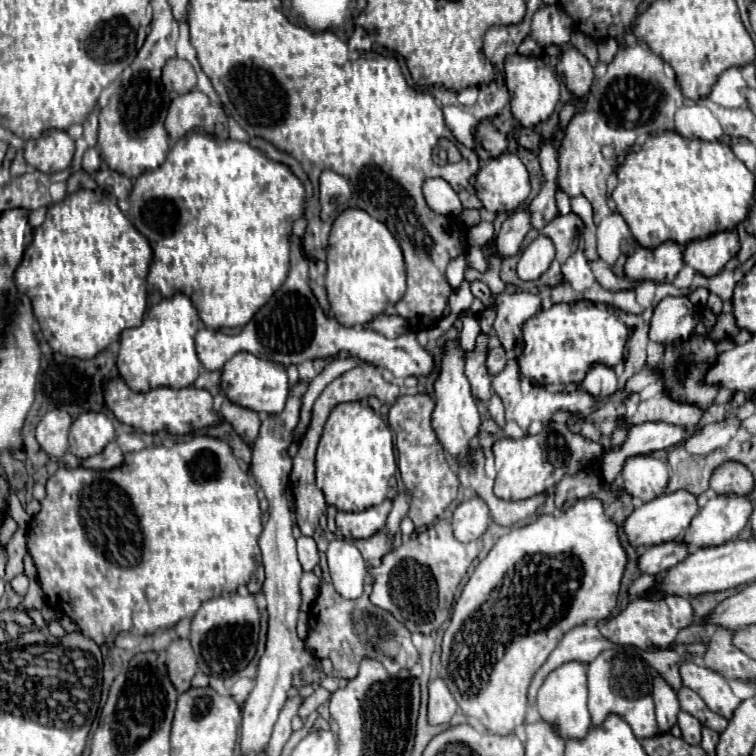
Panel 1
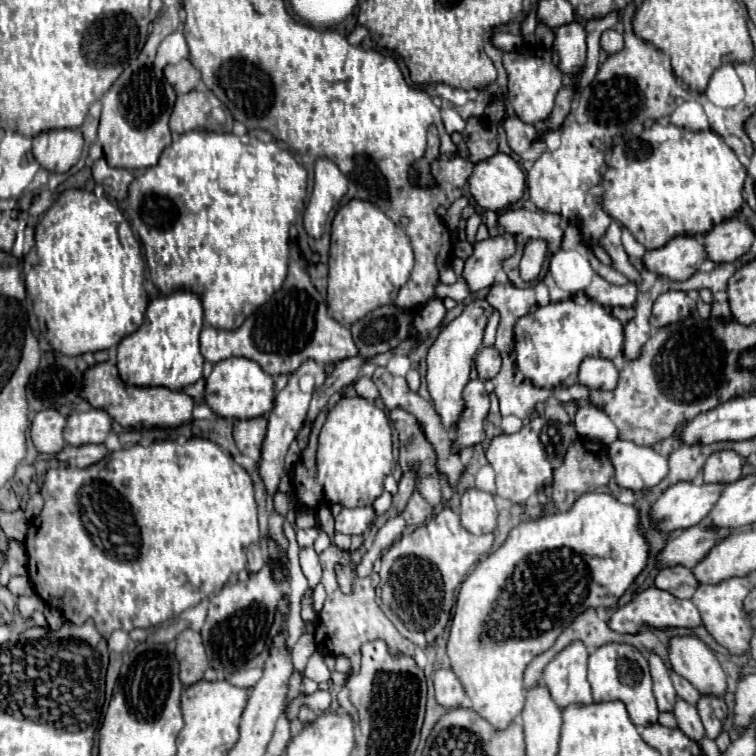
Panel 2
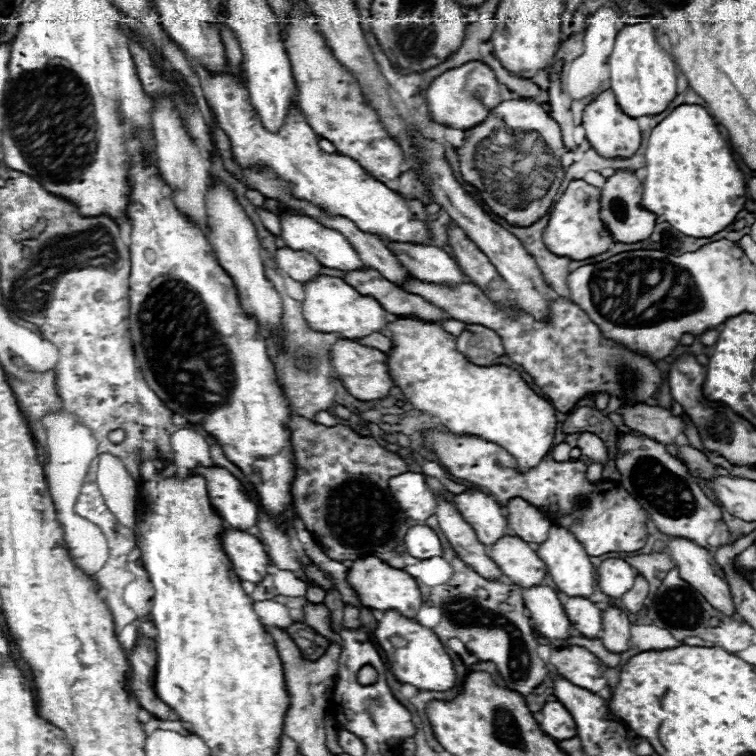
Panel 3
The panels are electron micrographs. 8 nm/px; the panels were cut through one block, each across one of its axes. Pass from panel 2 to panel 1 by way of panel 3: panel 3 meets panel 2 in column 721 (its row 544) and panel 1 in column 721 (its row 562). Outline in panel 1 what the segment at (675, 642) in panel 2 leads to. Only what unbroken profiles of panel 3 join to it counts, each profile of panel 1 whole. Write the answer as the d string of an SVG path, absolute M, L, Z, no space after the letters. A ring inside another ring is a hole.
M686 662L680 668L682 680L686 688L692 688L712 712L724 716L726 720L732 718L734 710L740 706L740 698L732 692L728 680L718 672L698 666L694 662Z

